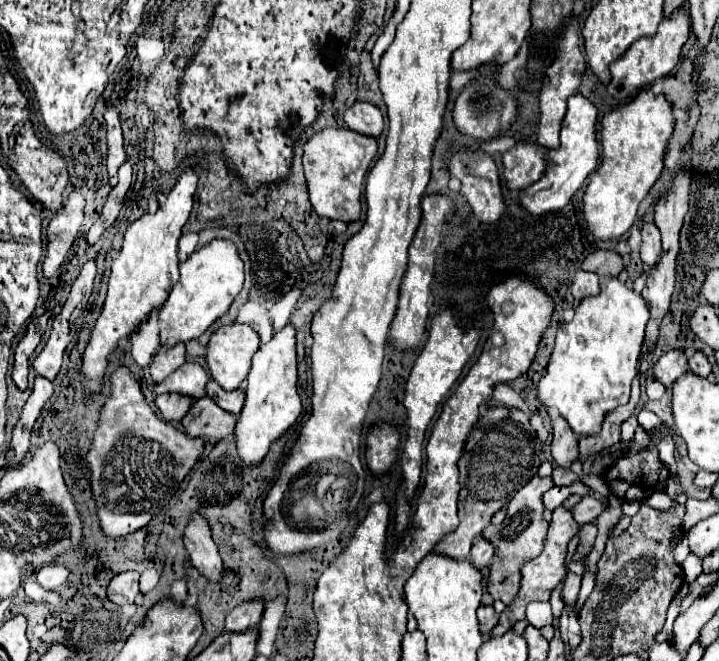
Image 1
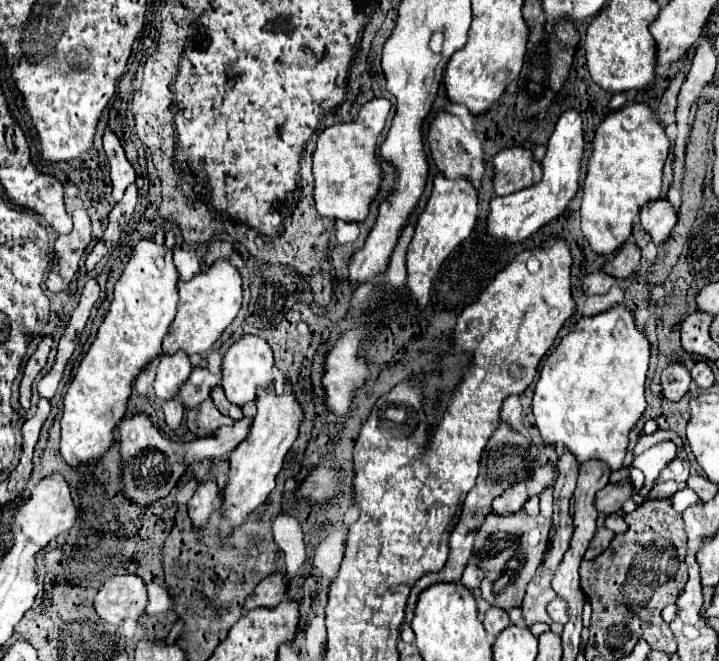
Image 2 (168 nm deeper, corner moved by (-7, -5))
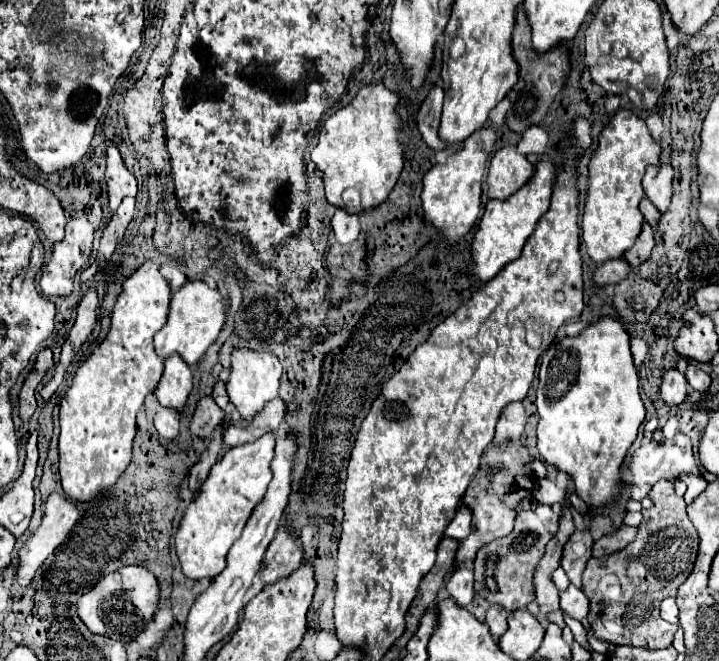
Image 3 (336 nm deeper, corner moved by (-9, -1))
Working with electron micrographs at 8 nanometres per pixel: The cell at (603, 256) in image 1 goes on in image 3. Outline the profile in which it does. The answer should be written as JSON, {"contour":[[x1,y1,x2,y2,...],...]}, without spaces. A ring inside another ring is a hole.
{"contour":[[644,223,642,233,640,233,638,239,636,239,636,245,624,255,624,259,626,259,632,267,638,267,640,263,644,263,644,261,650,257,652,247,654,247,654,227,648,225,648,223]]}

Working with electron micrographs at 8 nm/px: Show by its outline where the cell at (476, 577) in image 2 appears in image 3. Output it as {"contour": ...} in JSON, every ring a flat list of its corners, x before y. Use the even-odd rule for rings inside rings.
{"contour":[[456,569,450,579,446,581,446,591,450,595,450,599,458,605,458,607,468,607,472,603,474,597,474,589,472,589,472,571,470,569]]}

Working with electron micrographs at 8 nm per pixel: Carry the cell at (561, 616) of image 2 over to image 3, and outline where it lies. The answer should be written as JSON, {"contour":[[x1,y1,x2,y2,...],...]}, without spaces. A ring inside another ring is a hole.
{"contour":[[570,585,564,593,560,593,560,607,570,617,580,621,580,619,584,619,588,615,590,601,588,601,588,597,576,585]]}

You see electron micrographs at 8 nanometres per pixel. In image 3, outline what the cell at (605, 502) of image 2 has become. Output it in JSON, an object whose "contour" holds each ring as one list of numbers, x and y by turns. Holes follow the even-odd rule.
{"contour":[[676,433,672,439,664,439,662,443,656,443,652,441,650,445,644,445,640,447,636,453,634,453,634,459,632,459,632,477,634,477,634,485,632,485,632,499,640,501,644,499,650,489,660,481,660,479,668,479,668,481,676,481,680,479,680,475,702,475,700,467,698,467,698,461,694,457,694,451,692,451,692,443,690,443,690,437,684,435,684,433]]}

